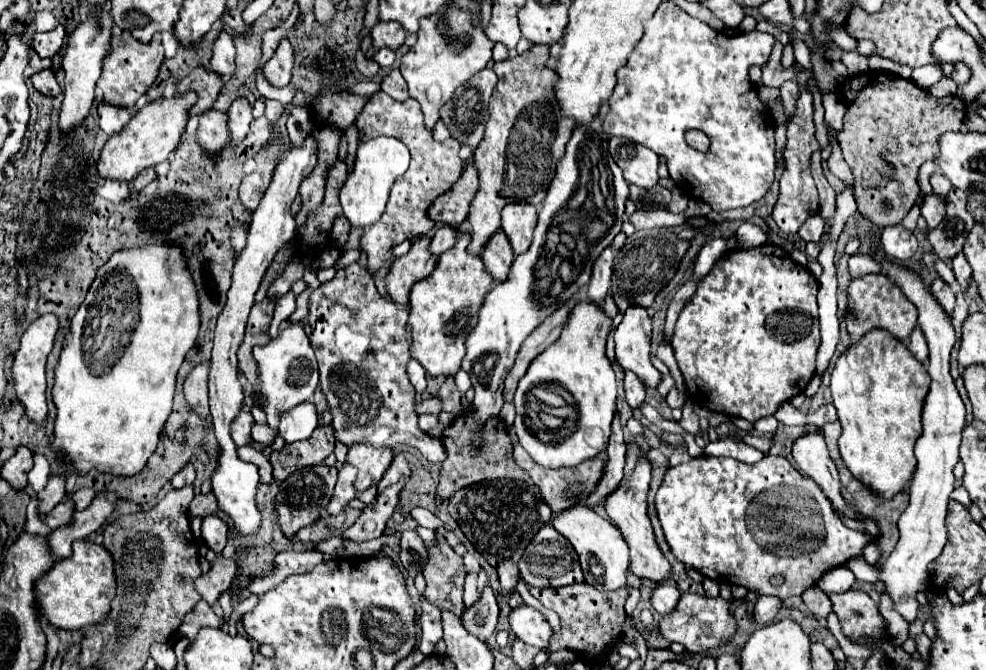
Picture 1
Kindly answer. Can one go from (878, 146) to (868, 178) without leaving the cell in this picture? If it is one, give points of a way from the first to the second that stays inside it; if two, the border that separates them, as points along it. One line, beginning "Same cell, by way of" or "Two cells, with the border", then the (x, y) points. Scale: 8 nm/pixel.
Same cell, by way of (873, 161)

